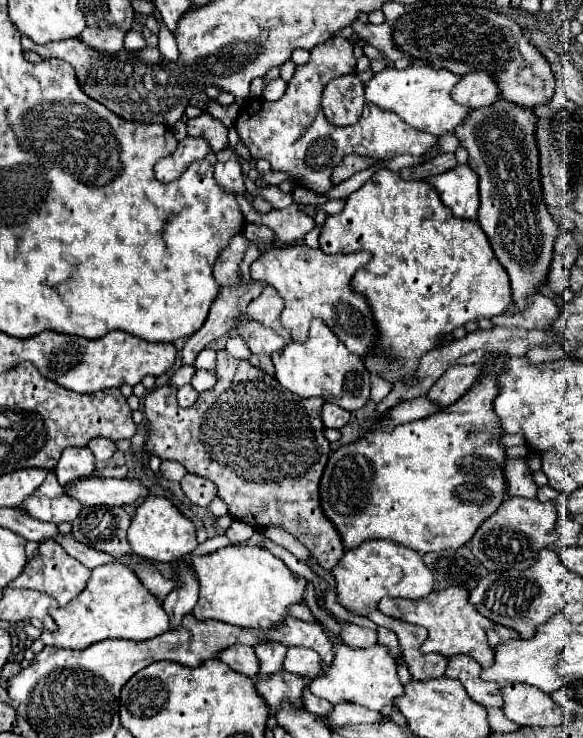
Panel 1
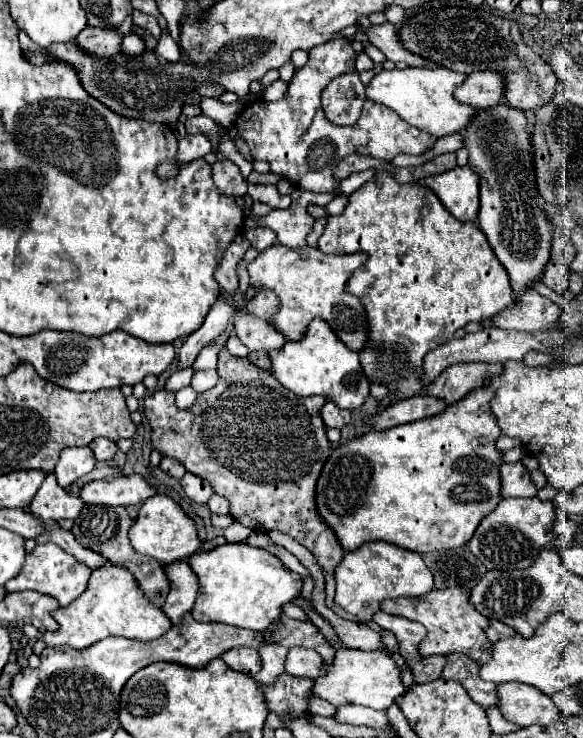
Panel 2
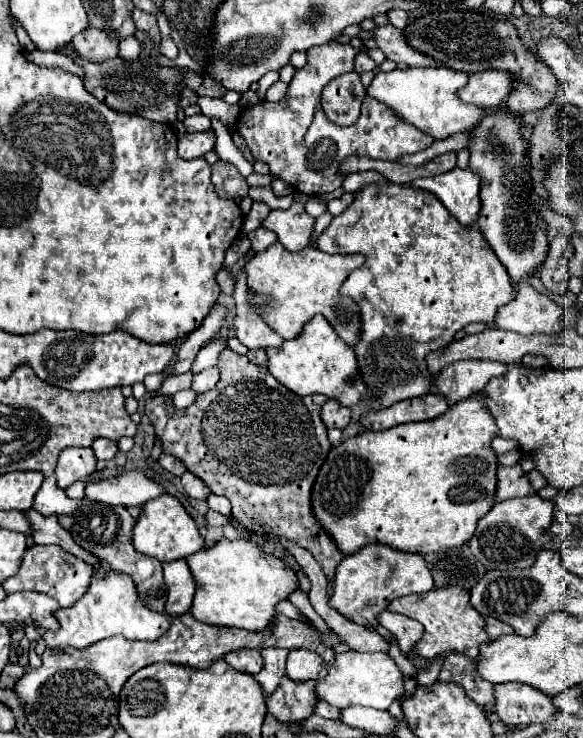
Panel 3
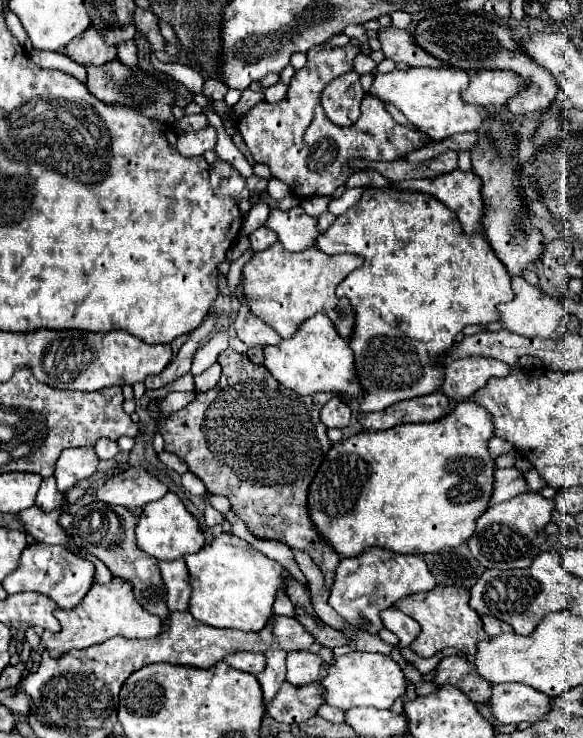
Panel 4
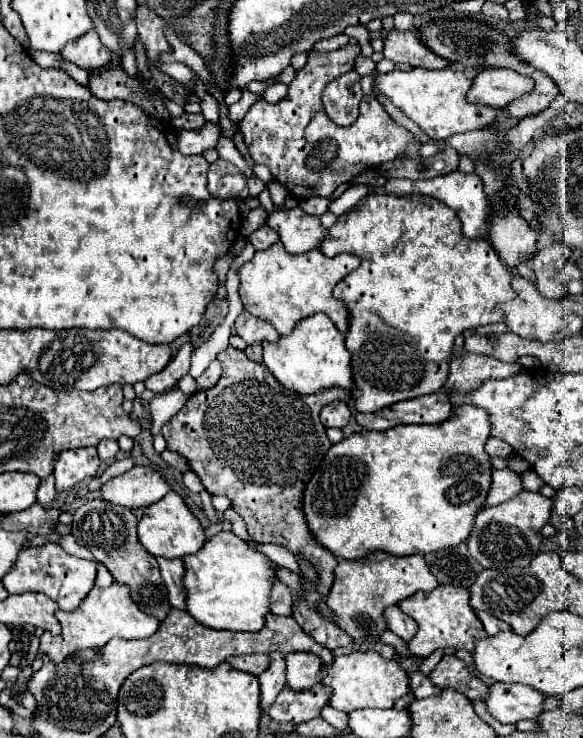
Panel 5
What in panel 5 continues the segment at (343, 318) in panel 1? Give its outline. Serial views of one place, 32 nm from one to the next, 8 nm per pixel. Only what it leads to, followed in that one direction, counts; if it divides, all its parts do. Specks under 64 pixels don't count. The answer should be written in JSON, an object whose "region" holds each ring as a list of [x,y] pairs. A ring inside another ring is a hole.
{"region":[[[276,242],[268,250],[258,250],[254,258],[238,268],[240,276],[240,296],[248,312],[274,324],[278,334],[288,334],[294,324],[316,312],[324,312],[342,334],[348,330],[348,310],[344,302],[332,296],[332,288],[354,268],[360,266],[360,258],[354,254],[338,254],[328,258],[320,250],[310,250],[304,254],[290,254]]]}

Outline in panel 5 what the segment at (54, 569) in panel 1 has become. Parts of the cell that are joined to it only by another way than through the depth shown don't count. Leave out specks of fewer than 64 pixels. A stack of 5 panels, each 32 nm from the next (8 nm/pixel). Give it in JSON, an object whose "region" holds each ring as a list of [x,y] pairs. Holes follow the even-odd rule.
{"region":[[[48,542],[44,546],[30,546],[22,548],[20,556],[16,558],[16,564],[10,568],[10,572],[2,578],[6,580],[6,590],[10,594],[24,594],[24,592],[42,592],[48,598],[52,598],[60,610],[76,610],[80,602],[88,596],[88,592],[94,588],[96,582],[96,562],[92,560],[80,560],[64,552],[56,542]]]}

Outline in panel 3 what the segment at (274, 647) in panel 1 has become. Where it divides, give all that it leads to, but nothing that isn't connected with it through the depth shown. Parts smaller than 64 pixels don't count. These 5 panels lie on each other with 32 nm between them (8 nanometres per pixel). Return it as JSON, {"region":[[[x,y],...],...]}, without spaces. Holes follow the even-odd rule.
{"region":[[[264,648],[264,650],[260,650],[260,654],[264,656],[264,668],[254,678],[260,682],[264,694],[270,696],[272,692],[276,692],[276,688],[280,686],[280,680],[286,676],[288,650],[284,650],[284,648]]]}

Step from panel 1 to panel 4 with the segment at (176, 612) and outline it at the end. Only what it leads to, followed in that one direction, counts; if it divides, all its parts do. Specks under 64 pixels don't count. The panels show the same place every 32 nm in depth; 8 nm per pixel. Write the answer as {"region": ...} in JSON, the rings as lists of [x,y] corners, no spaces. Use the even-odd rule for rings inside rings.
{"region":[[[160,560],[160,570],[162,570],[162,580],[168,590],[168,608],[174,610],[186,610],[188,608],[188,598],[190,598],[190,586],[186,582],[188,578],[188,568],[184,560]]]}

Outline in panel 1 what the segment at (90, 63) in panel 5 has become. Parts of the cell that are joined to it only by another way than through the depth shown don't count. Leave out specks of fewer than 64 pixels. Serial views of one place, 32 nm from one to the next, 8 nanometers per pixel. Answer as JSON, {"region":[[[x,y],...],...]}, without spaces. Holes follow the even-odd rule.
{"region":[[[116,26],[110,28],[84,28],[84,34],[80,34],[80,40],[98,52],[118,52],[124,44],[124,32]]]}

